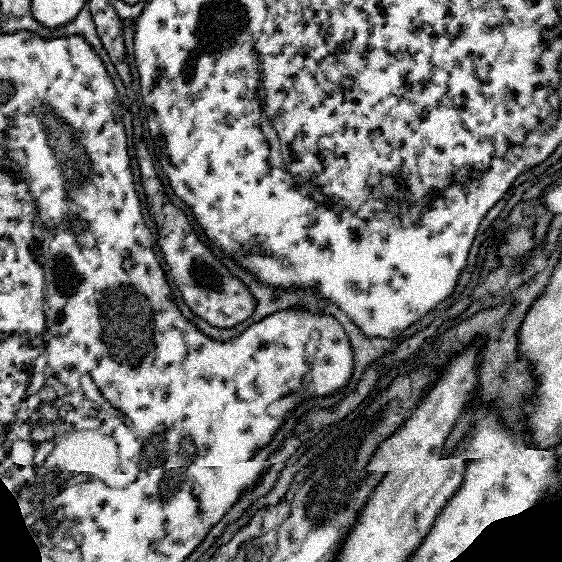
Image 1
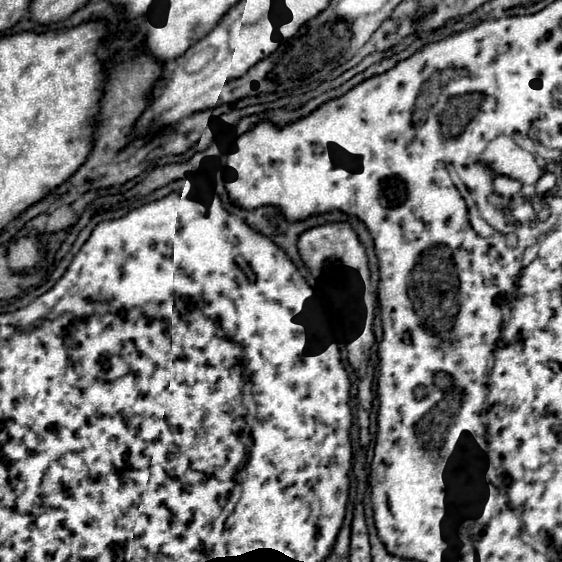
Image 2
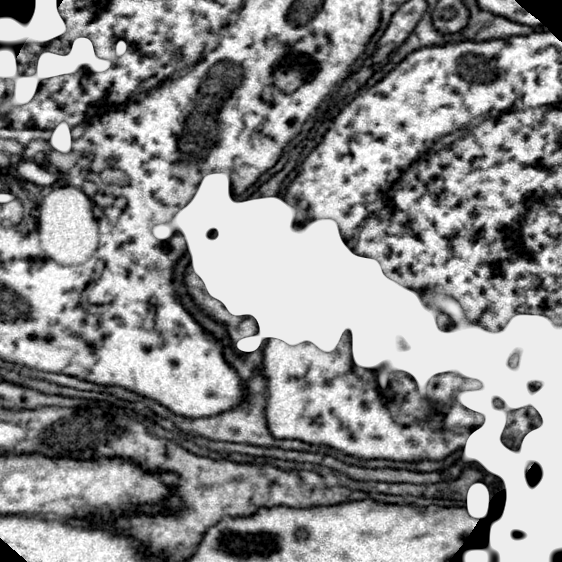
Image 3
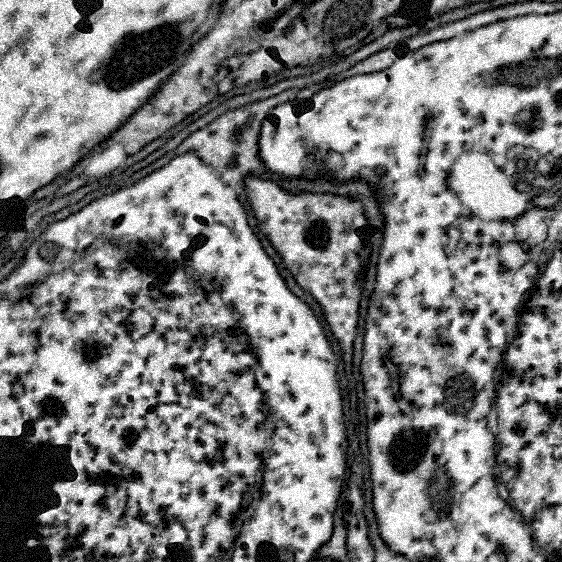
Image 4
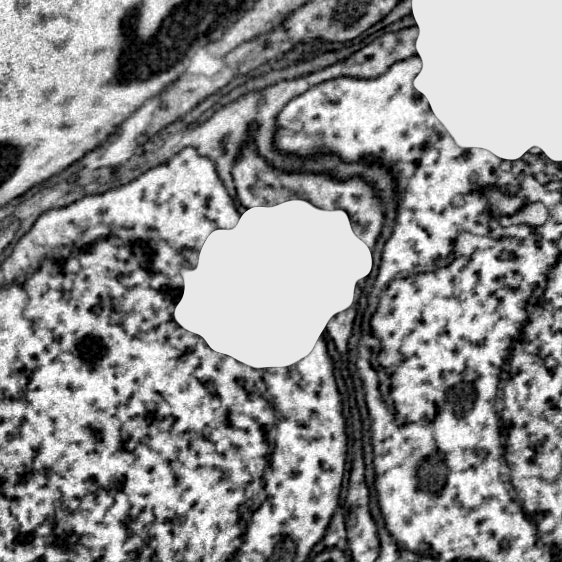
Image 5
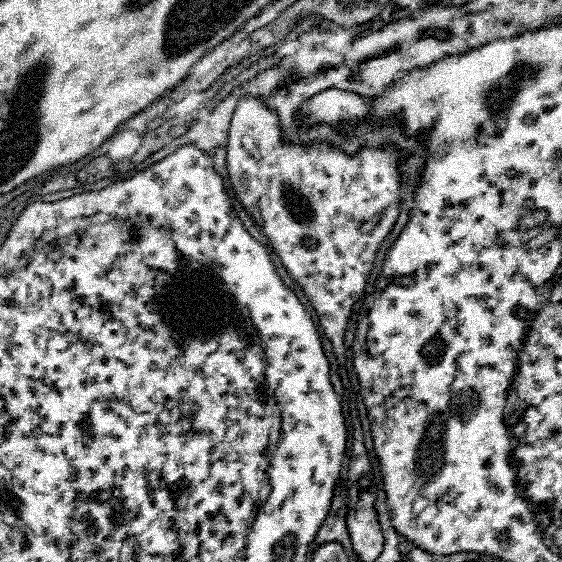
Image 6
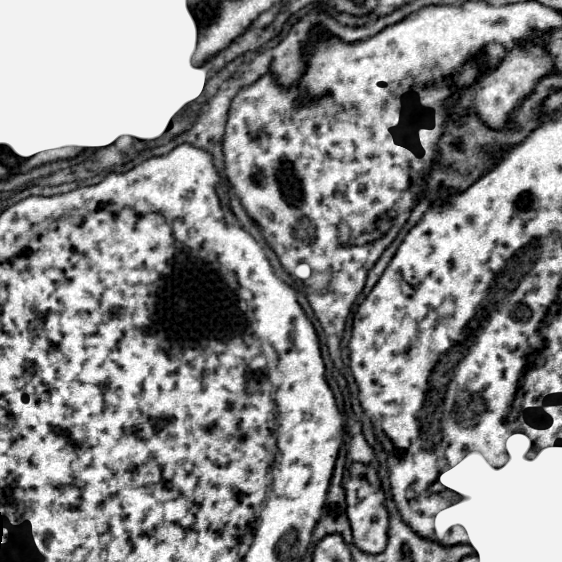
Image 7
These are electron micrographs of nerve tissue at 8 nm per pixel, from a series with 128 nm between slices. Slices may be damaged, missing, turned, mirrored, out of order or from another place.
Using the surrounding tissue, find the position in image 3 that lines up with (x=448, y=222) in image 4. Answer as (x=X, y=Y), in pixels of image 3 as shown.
(x=116, y=217)

